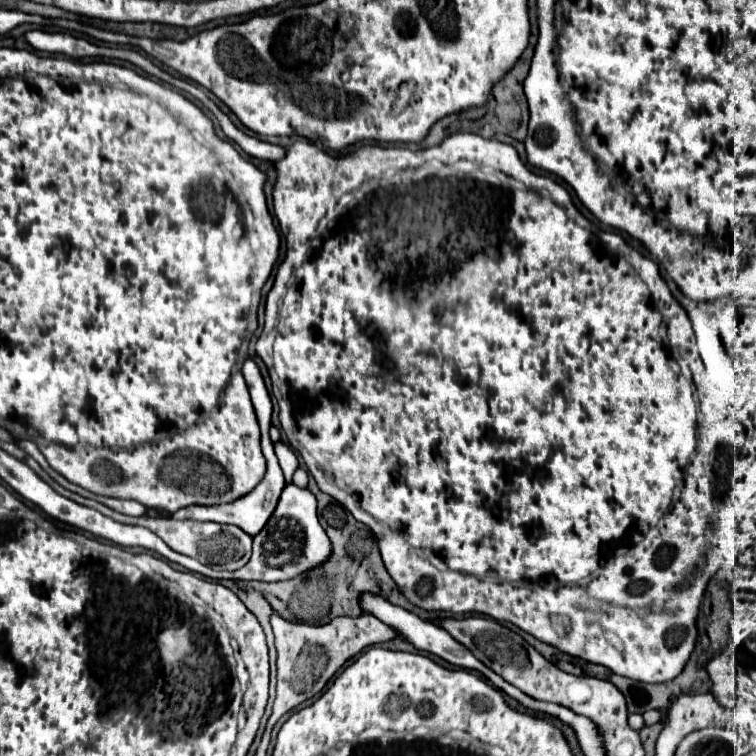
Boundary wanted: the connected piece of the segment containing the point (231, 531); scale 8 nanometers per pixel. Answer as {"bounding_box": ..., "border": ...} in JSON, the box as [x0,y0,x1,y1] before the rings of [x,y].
{"bounding_box":[94,503,252,571],"border":[[[102,503],[94,505],[96,511],[100,511],[102,515],[116,519],[120,523],[130,523],[130,525],[140,525],[146,527],[150,531],[154,531],[168,547],[176,549],[178,553],[184,553],[188,557],[196,557],[198,561],[204,561],[204,565],[210,565],[212,569],[222,569],[222,571],[236,571],[242,565],[248,563],[250,553],[252,553],[252,537],[248,533],[244,533],[240,527],[236,525],[220,525],[220,523],[198,523],[198,521],[176,521],[172,517],[168,519],[150,519],[148,515],[142,517],[128,517],[122,513],[116,513],[112,509],[108,509]]]}

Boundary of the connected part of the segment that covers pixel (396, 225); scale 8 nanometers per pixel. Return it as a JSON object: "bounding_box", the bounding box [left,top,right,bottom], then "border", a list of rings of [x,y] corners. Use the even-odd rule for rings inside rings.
{"bounding_box":[256,133,726,683],"border":[[[456,133],[440,147],[428,149],[428,157],[432,159],[450,161],[450,165],[454,165],[456,161],[472,161],[478,165],[488,165],[496,171],[512,175],[514,181],[522,183],[522,185],[504,183],[498,187],[486,175],[482,175],[486,181],[480,181],[478,177],[472,179],[452,169],[442,171],[440,175],[436,173],[428,175],[428,167],[400,169],[392,173],[392,177],[390,173],[386,175],[384,171],[384,179],[378,179],[374,187],[372,177],[380,177],[382,161],[384,161],[382,155],[388,159],[386,163],[394,161],[394,167],[398,161],[396,157],[398,149],[380,149],[380,151],[378,149],[380,147],[362,147],[354,155],[334,159],[308,141],[296,141],[288,147],[286,157],[276,163],[278,179],[274,185],[274,213],[286,237],[288,251],[284,263],[278,267],[274,287],[266,299],[264,331],[256,341],[256,354],[270,371],[272,391],[280,405],[280,423],[284,433],[288,433],[290,447],[302,453],[307,471],[316,479],[320,491],[332,495],[356,517],[356,521],[368,525],[376,533],[382,561],[410,603],[426,611],[446,611],[450,615],[461,616],[484,613],[498,621],[514,623],[522,631],[534,635],[544,643],[550,643],[552,647],[564,653],[582,657],[588,663],[604,665],[616,675],[634,681],[666,683],[676,679],[684,671],[684,665],[688,663],[690,655],[694,653],[696,635],[698,635],[696,617],[704,597],[704,593],[684,593],[684,589],[686,585],[690,585],[688,589],[708,587],[708,581],[720,569],[718,545],[726,543],[726,539],[714,537],[714,547],[708,547],[708,559],[706,559],[704,549],[700,551],[696,549],[696,537],[702,537],[702,533],[688,533],[688,521],[690,521],[688,505],[682,505],[680,501],[678,505],[670,507],[674,485],[678,485],[684,479],[684,469],[690,461],[690,453],[696,447],[696,403],[692,399],[690,383],[684,379],[678,363],[670,355],[664,321],[668,325],[668,333],[692,331],[686,311],[672,297],[672,301],[660,301],[660,305],[656,305],[660,309],[658,313],[652,303],[650,289],[646,287],[644,279],[636,275],[636,271],[638,272],[644,261],[642,255],[631,246],[625,247],[627,243],[619,234],[601,232],[599,234],[601,240],[598,239],[592,233],[590,223],[580,215],[580,211],[576,207],[570,207],[572,201],[568,191],[566,191],[566,199],[552,201],[550,195],[554,195],[554,187],[550,185],[554,181],[552,179],[534,181],[532,177],[538,175],[530,173],[526,165],[522,165],[518,151],[512,145],[500,143],[496,139],[484,139],[474,133]],[[619,236],[622,249],[616,249]],[[308,239],[312,241],[308,243],[310,249],[304,259],[304,249],[306,249],[304,245]],[[280,307],[282,307],[282,321],[278,321]],[[634,535],[644,535],[644,539],[638,539],[634,549],[628,549],[630,553],[628,569],[620,569],[620,573],[604,569],[604,565],[610,563],[620,549],[632,545]],[[588,575],[590,579],[586,583],[572,585],[570,589],[570,583],[578,583]],[[662,579],[664,585],[672,579],[668,583],[672,589],[676,589],[676,583],[680,583],[682,593],[668,591],[668,597],[662,597]],[[566,599],[570,605],[572,603],[578,605],[576,607],[572,605],[570,611]],[[592,625],[600,625],[600,641],[584,641],[584,629],[592,629]]]}

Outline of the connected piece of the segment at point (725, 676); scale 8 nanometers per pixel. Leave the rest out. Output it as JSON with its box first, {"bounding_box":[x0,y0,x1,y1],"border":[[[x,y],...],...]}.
{"bounding_box":[708,621,755,709],"border":[[[732,621],[728,649],[708,663],[708,673],[712,679],[712,693],[724,707],[730,707],[730,709],[736,707],[737,651],[752,633],[755,631],[735,628]]]}

